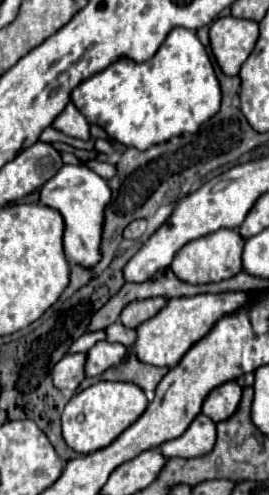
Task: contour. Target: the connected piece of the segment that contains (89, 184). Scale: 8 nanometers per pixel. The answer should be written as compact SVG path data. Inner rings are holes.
M62 165L60 171L48 179L40 189L40 203L60 211L64 219L64 251L70 263L92 267L100 261L102 241L102 213L110 201L108 183L90 171L86 165Z

